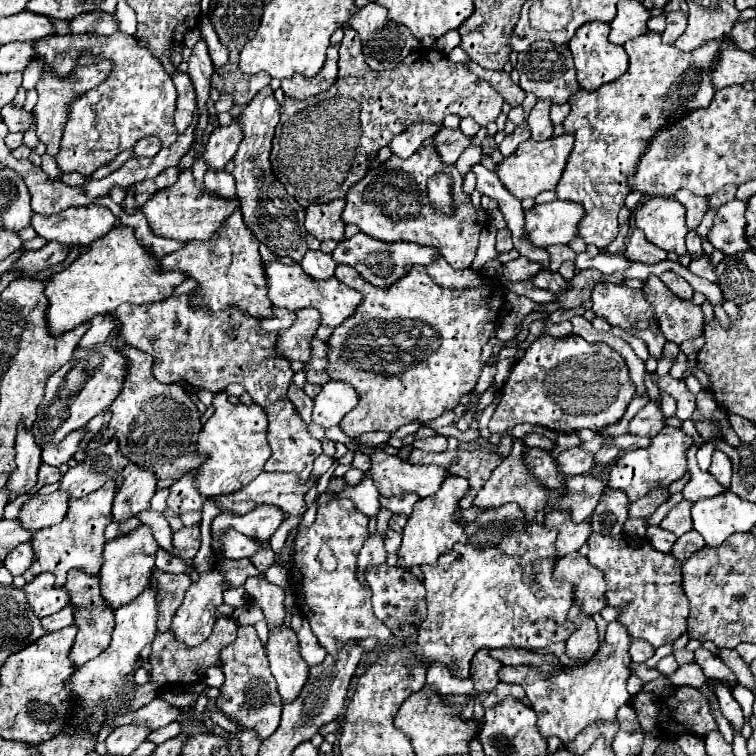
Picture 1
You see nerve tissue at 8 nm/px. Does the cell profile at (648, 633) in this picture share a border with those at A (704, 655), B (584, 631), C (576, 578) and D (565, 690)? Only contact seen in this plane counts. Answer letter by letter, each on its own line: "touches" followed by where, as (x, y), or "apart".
A: apart
B: apart
C: touches (603, 577)
D: touches (625, 627)

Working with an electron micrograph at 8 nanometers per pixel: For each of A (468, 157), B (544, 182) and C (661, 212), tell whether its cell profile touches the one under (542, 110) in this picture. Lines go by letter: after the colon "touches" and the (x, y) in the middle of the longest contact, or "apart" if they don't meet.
A: apart
B: touches (540, 140)
C: apart

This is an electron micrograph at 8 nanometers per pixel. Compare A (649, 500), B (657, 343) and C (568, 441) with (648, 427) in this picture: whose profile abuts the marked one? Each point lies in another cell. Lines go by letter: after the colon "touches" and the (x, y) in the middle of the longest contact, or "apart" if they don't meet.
A: apart
B: apart
C: apart

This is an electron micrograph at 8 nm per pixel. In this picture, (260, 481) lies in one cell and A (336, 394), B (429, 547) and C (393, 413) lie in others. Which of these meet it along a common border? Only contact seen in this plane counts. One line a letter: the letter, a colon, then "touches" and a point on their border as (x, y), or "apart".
A: apart
B: apart
C: apart

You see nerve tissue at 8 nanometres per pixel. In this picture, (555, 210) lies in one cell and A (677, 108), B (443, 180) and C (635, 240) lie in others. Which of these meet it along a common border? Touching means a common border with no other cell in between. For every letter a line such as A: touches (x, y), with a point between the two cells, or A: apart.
A: touches (579, 205)
B: apart
C: apart

